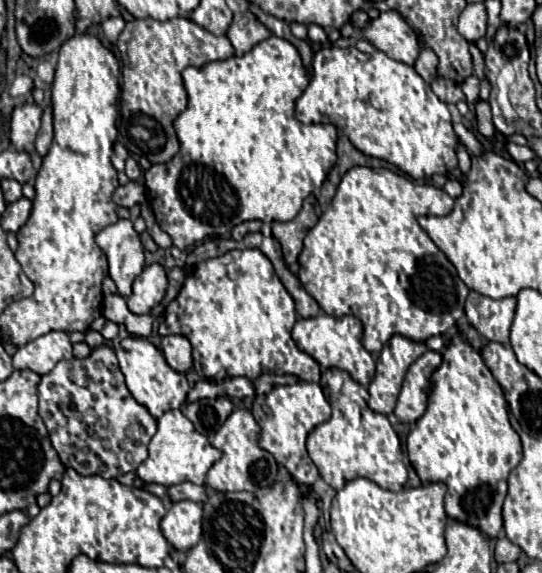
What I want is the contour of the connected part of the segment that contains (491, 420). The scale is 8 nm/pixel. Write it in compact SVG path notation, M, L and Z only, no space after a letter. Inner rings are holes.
M451 331L449 345L443 349L441 357L441 365L431 373L431 393L427 401L427 411L423 417L419 417L407 437L407 453L411 465L415 467L423 483L441 481L447 485L445 511L451 519L479 527L487 537L499 537L503 529L501 507L507 495L507 477L521 461L521 441L509 423L503 389L483 363L481 353L473 349L465 341L465 337L461 337L461 333Z

